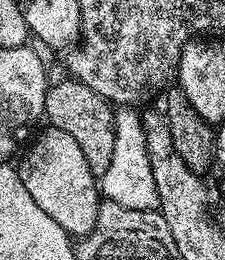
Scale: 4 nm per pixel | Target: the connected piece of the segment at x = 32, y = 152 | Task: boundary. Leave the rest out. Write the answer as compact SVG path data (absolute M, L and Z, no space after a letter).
M46 126L38 136L30 142L26 148L27 154L24 155L21 163L17 165L21 183L28 190L33 201L49 217L57 221L57 225L61 225L68 235L80 239L88 235L97 221L97 213L99 212L99 204L101 202L101 191L97 182L97 177L89 169L89 163L85 160L85 155L81 151L81 147L72 136L64 130L57 129L53 126Z

